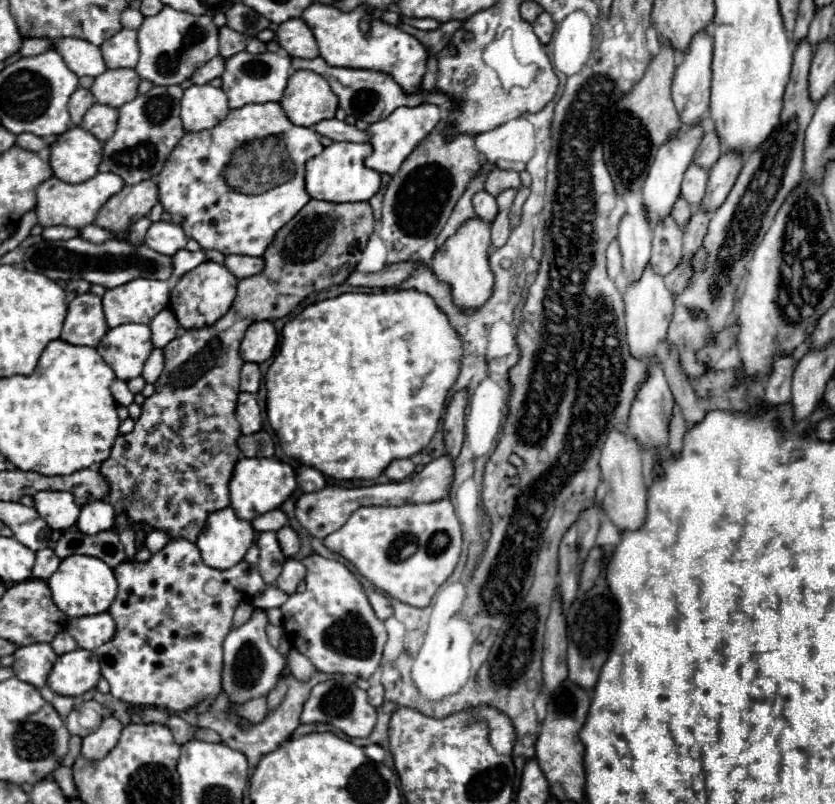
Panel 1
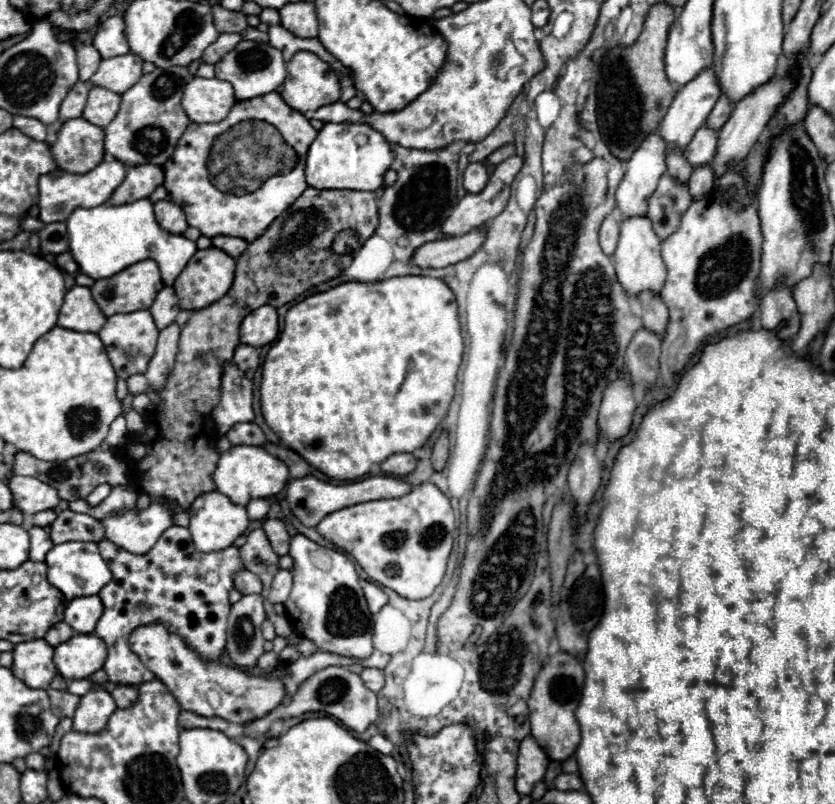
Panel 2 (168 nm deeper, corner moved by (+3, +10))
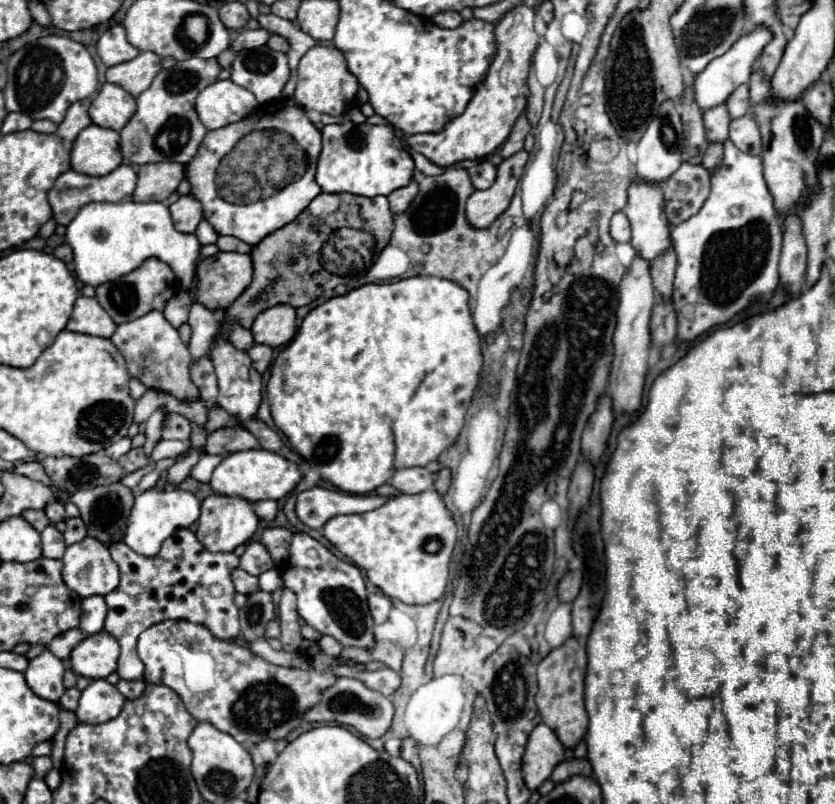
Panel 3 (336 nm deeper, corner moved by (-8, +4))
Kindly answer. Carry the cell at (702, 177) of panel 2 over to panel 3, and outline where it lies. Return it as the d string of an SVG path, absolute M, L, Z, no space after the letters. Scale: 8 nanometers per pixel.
M711 142L707 146L707 154L703 158L703 166L707 166L707 170L715 170L715 166L719 166L721 160L723 160L723 144L721 142Z

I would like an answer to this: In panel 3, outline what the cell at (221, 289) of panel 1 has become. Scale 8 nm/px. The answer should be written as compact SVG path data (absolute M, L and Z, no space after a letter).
M217 252L197 266L197 300L209 310L229 308L251 284L251 256L241 252Z

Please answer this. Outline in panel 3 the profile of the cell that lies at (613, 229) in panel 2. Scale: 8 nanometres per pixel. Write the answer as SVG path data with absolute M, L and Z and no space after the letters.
M617 212L611 218L611 236L617 242L629 242L631 240L631 226L629 226L629 220L627 220L625 212Z

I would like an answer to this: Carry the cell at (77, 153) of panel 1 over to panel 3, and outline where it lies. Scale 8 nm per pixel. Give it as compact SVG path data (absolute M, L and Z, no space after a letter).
M87 126L73 144L71 168L87 176L105 176L121 164L119 134L101 126Z

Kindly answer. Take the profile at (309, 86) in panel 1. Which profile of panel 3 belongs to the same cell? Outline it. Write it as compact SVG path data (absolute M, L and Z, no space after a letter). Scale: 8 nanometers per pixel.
M317 44L317 46L313 46L301 58L297 74L299 74L297 88L295 88L297 102L303 108L317 110L321 114L343 116L347 112L349 104L353 102L353 98L357 96L357 90L359 90L357 78L347 70L347 62L345 62L343 52L339 48L335 48L333 44Z

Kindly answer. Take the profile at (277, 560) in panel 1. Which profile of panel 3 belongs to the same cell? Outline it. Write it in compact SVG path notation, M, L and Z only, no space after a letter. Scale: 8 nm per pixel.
M251 542L251 544L247 544L243 556L239 558L239 568L243 568L251 576L259 576L259 574L275 568L275 562L267 554L267 550L265 550L263 544Z

